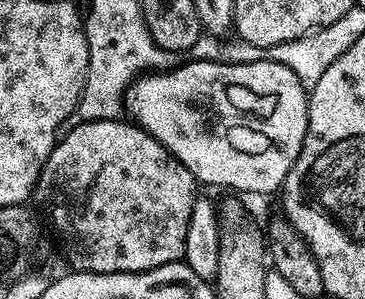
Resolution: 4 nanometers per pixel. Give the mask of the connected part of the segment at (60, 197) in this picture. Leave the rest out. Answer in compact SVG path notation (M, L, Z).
M131 121L81 122L61 137L50 152L36 182L34 202L48 214L60 241L60 250L76 272L89 274L140 274L183 259L186 228L198 196L196 178L154 136Z

